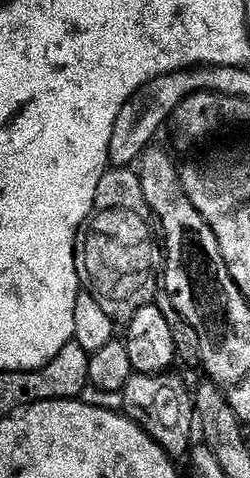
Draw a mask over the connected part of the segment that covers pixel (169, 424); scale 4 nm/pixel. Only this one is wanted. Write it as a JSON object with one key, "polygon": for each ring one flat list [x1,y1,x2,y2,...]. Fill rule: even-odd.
{"polygon":[[165,372,163,374,133,373,132,378,124,386,122,393,124,395,123,413,127,414,128,419,132,422,139,424,173,460,180,460,180,457,183,459,189,453,194,442,192,440,192,430,194,434,196,403,193,391,190,388,188,391,187,384,176,375,176,372]]}

